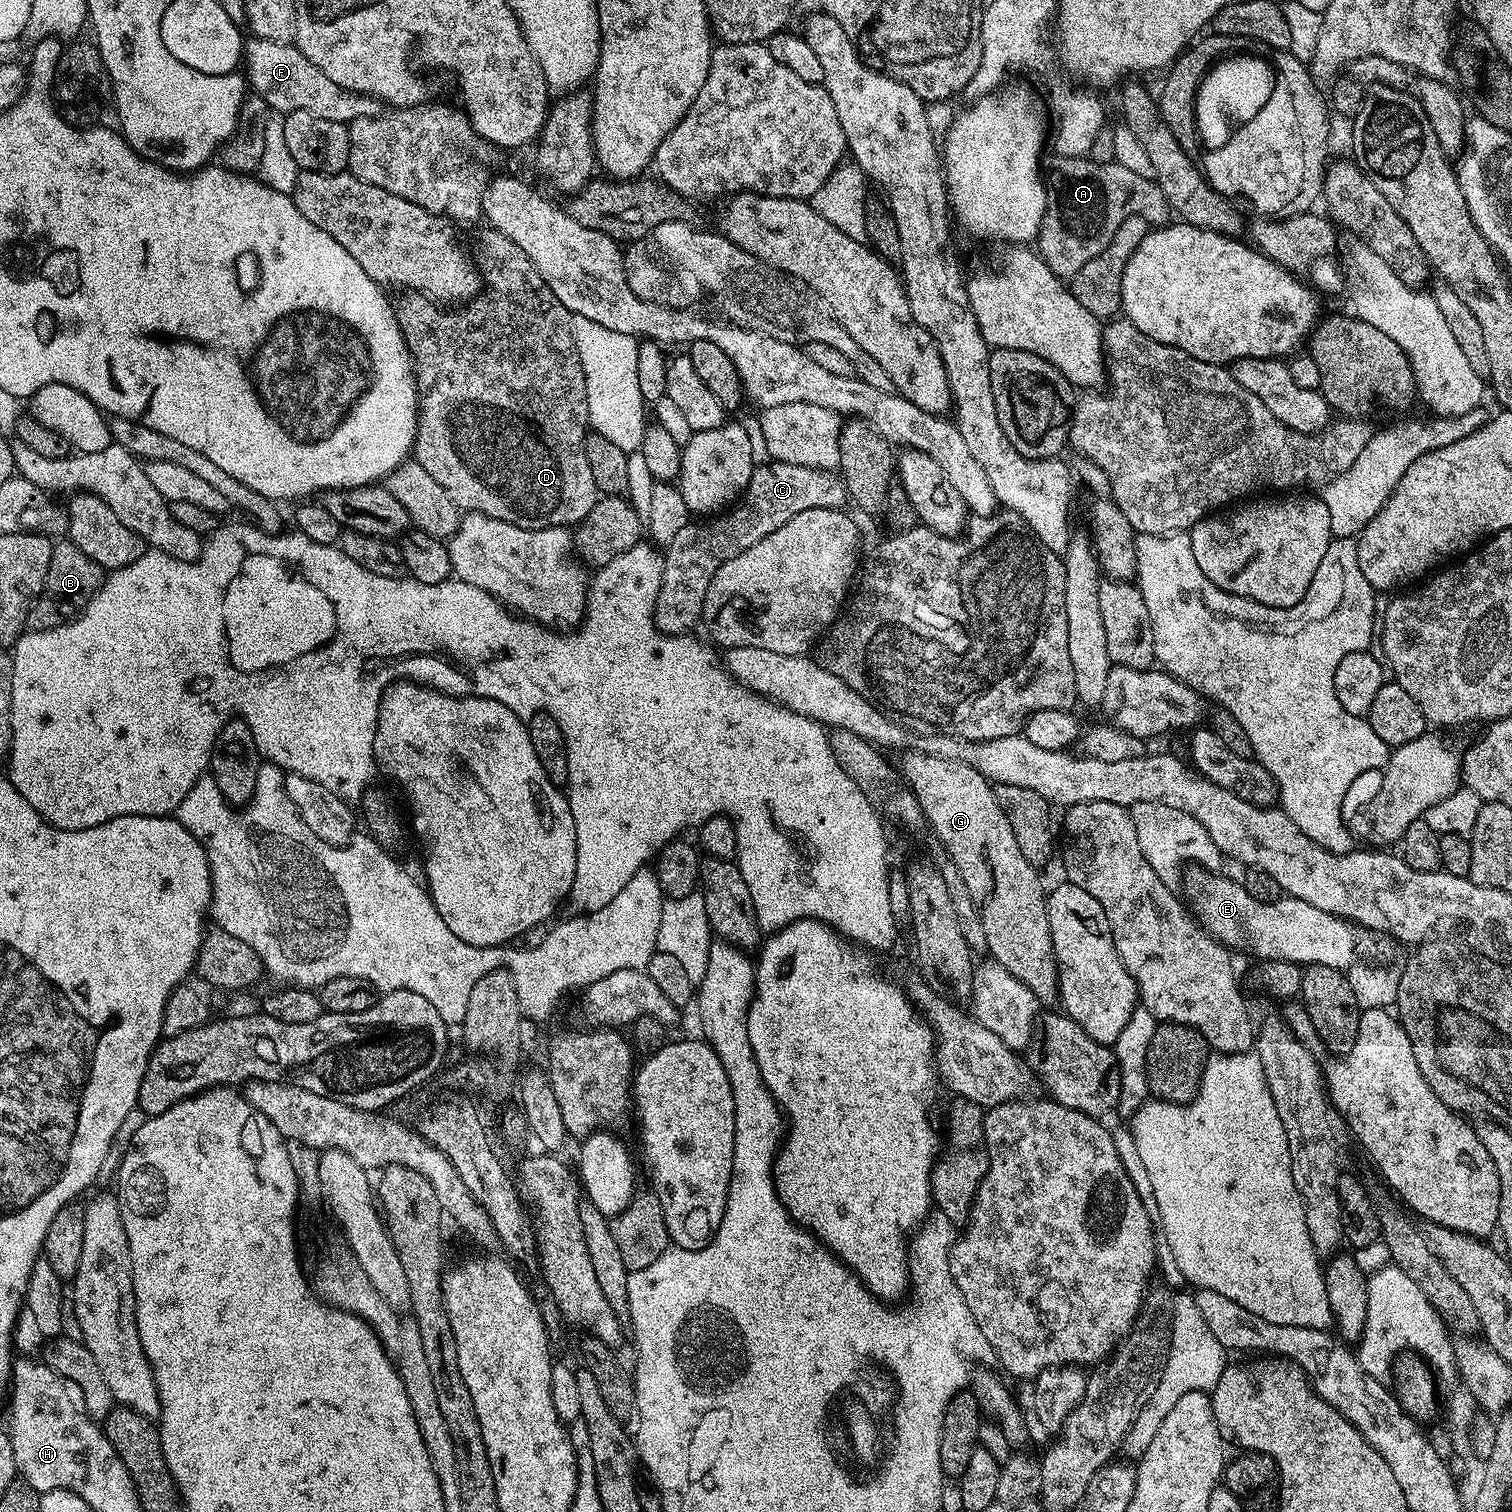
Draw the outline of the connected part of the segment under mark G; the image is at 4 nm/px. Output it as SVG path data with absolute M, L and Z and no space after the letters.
M919 750L905 756L908 757L904 760L904 766L902 765L903 778L917 796L927 825L936 830L936 838L947 849L962 878L966 878L966 886L970 886L970 894L980 908L982 930L986 930L988 943L987 955L1006 966L1006 970L1010 970L1010 974L1014 974L1018 982L1022 982L1035 994L1041 1005L1055 1005L1060 994L1060 983L1050 938L1046 887L1040 881L1041 873L1030 862L1026 862L1022 850L1018 850L1014 830L1010 830L1010 822L1002 806L998 806L995 787L981 772L974 770L974 766L962 759Z

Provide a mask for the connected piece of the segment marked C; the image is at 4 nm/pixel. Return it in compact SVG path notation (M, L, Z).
M772 460L767 463L761 468L760 465L753 467L748 488L735 507L707 522L689 522L686 526L682 526L682 530L678 530L674 542L667 544L665 552L668 553L663 553L662 556L664 573L659 583L660 597L656 600L656 626L661 632L684 634L692 630L695 624L699 625L704 615L706 590L717 570L730 558L742 554L742 550L750 550L750 546L754 546L754 542L762 542L762 538L766 538L766 534L774 534L774 530L778 530L778 526L782 526L786 522L790 522L790 518L794 518L794 514L802 514L802 510L814 510L815 508L843 509L845 507L846 489L843 479L835 471L807 468L781 460Z

